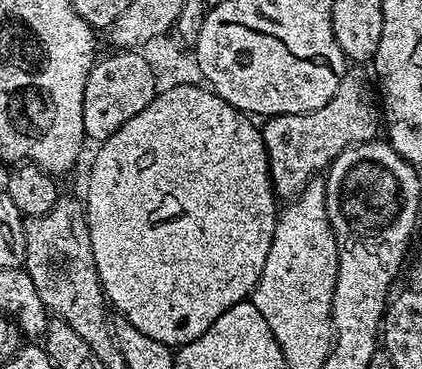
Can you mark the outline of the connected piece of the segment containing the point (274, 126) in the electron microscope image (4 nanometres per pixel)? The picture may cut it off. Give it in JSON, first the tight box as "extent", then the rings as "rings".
{"extent":[261,64,381,200],"rings":[[[355,64],[348,68],[343,73],[343,79],[341,84],[337,88],[337,92],[333,96],[333,100],[329,100],[329,104],[325,104],[325,108],[317,108],[313,112],[305,112],[304,114],[272,114],[266,119],[267,123],[262,123],[261,129],[263,131],[263,143],[267,145],[267,159],[269,160],[269,166],[271,168],[271,183],[275,188],[275,193],[280,199],[290,200],[296,198],[298,194],[305,188],[305,184],[309,184],[309,180],[313,177],[316,177],[320,172],[326,171],[327,167],[330,166],[331,161],[337,157],[341,152],[345,152],[345,148],[350,146],[356,146],[358,142],[369,142],[376,137],[375,134],[380,133],[381,130],[381,102],[377,97],[377,86],[373,81],[372,75],[367,74],[362,65]]]}

